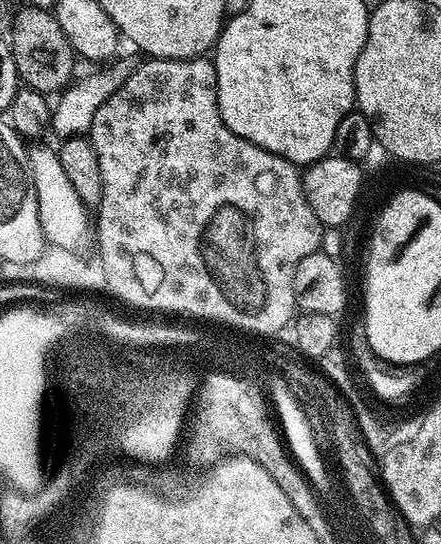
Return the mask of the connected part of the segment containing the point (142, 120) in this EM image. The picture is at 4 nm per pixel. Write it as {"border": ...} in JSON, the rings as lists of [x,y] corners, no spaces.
{"border":[[[206,56],[190,57],[184,61],[160,61],[147,59],[143,66],[125,80],[115,94],[109,95],[97,107],[89,130],[89,140],[99,155],[103,194],[97,207],[99,233],[97,239],[103,245],[103,259],[106,261],[107,280],[111,288],[121,297],[138,305],[163,306],[167,309],[183,309],[185,312],[202,313],[206,322],[218,322],[220,326],[242,331],[247,335],[275,333],[286,330],[297,313],[293,279],[297,263],[305,255],[320,252],[322,233],[325,226],[313,215],[303,194],[303,179],[300,170],[283,157],[273,155],[249,139],[241,139],[221,119],[217,99],[217,71],[214,60]]]}

